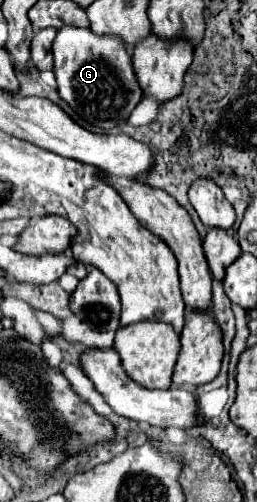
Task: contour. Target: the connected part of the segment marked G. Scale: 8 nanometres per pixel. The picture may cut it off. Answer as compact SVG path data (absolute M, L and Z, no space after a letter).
M67 24L57 32L53 42L55 78L59 96L89 124L99 128L113 128L129 118L133 108L141 102L141 86L133 72L131 54L119 36L95 34L91 28L77 28Z

